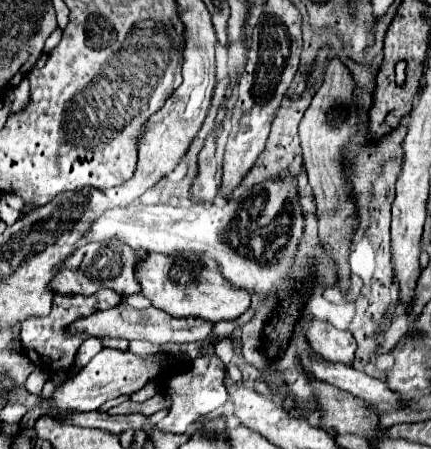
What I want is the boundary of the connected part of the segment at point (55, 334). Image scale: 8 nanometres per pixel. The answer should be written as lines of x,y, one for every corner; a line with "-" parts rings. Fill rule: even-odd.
101,289
97,293
93,293
91,297
55,297
53,299
53,307
51,313
47,317
31,317
23,323
21,327
21,343
23,343
23,353
31,359
31,363
35,367
45,369
47,373
61,373
61,371
69,371
69,367
73,365
75,353
79,349
79,345
85,341
85,335
73,335
67,337
65,327
71,325
75,319
79,317
87,317
99,309
111,309
115,305
119,305
121,297
117,293
113,293
111,289

